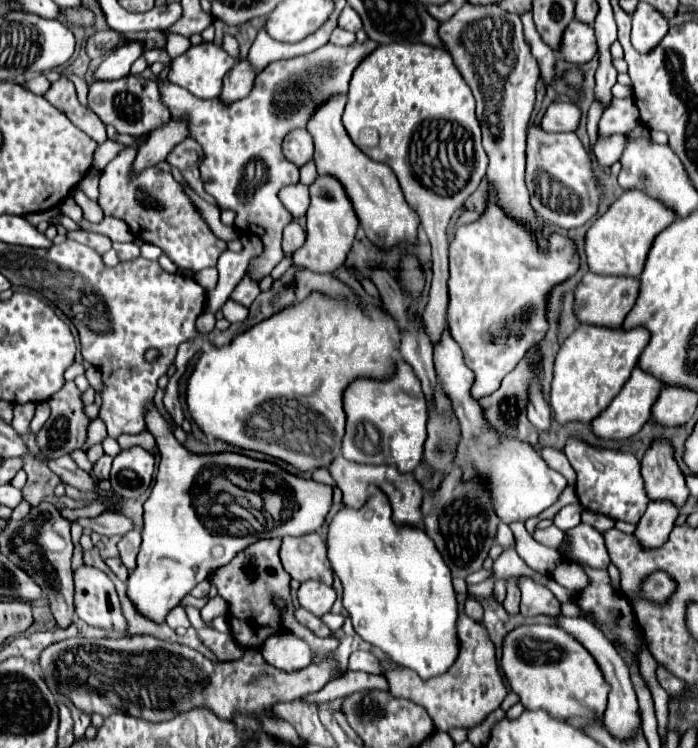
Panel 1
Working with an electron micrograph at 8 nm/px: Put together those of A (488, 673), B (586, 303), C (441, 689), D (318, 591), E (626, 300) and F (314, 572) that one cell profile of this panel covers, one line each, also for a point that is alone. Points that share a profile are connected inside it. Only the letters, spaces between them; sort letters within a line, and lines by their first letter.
A C
B E
D
F

